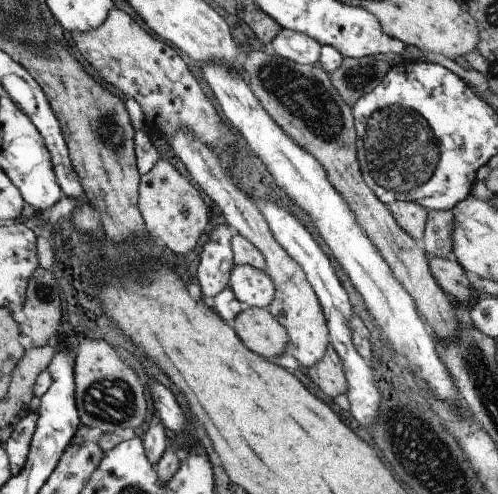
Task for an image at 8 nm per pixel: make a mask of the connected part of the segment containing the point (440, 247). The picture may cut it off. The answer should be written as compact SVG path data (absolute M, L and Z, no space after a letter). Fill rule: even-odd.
M428 210L424 232L425 255L452 257L452 220L452 211Z

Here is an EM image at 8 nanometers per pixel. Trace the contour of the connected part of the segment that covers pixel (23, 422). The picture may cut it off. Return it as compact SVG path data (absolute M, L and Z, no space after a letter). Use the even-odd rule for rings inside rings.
M29 411L17 422L15 429L4 444L12 475L17 475L24 468L38 419L37 411Z

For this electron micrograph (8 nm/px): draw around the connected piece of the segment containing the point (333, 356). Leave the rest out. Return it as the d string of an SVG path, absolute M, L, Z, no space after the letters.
M331 343L328 344L324 358L318 360L316 364L312 364L308 372L312 381L330 398L336 398L338 394L346 393L348 390L348 380L344 374L342 360Z

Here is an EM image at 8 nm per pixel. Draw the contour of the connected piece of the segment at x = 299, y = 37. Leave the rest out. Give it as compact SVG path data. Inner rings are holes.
M281 29L272 46L277 56L304 65L317 65L322 49L310 35L290 29Z

